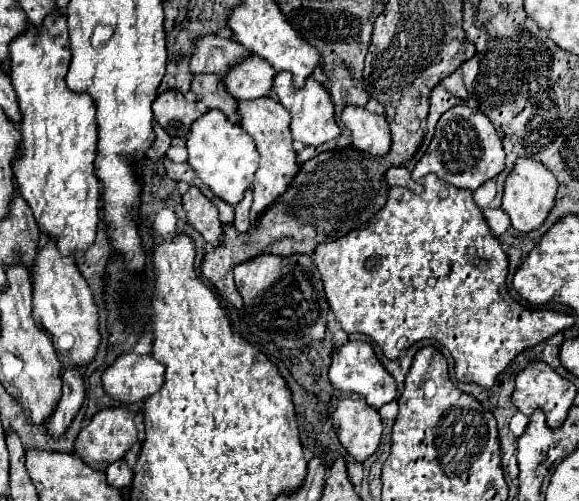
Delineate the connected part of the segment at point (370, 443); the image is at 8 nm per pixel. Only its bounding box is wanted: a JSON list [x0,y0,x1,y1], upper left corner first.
[332,397,382,461]

